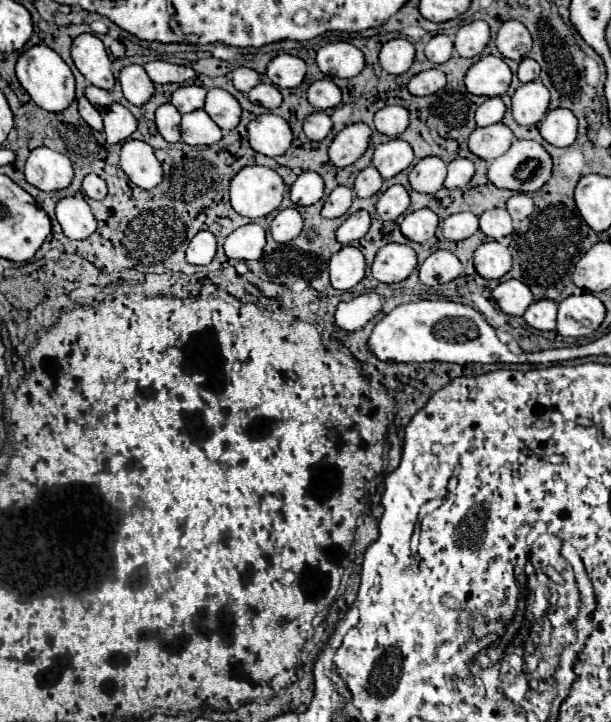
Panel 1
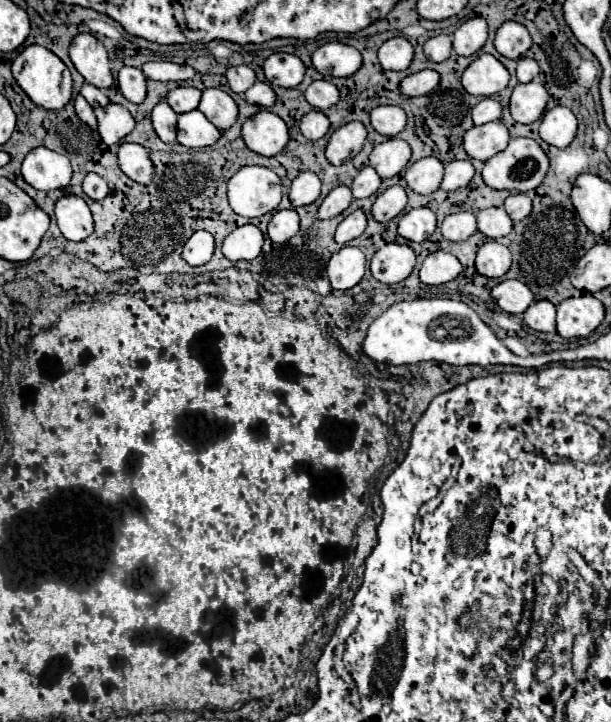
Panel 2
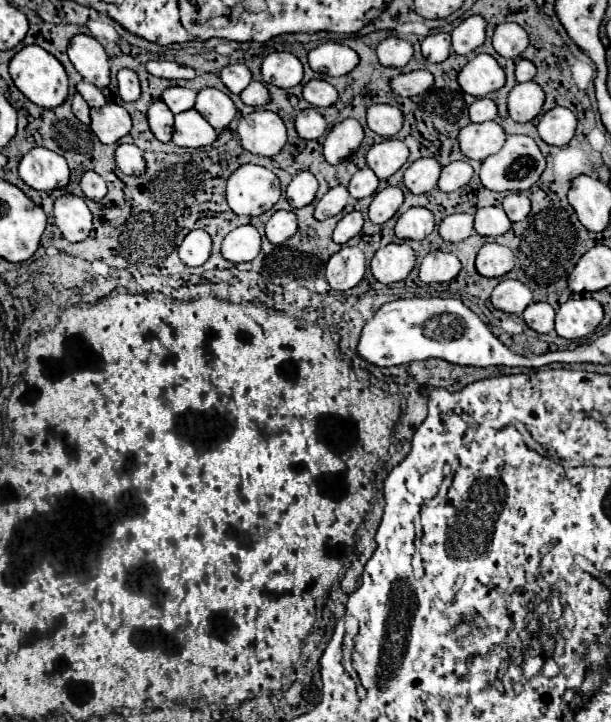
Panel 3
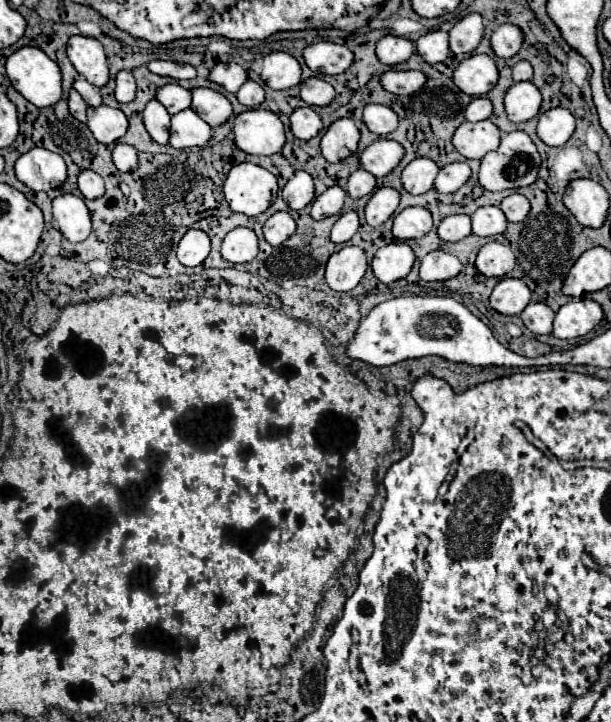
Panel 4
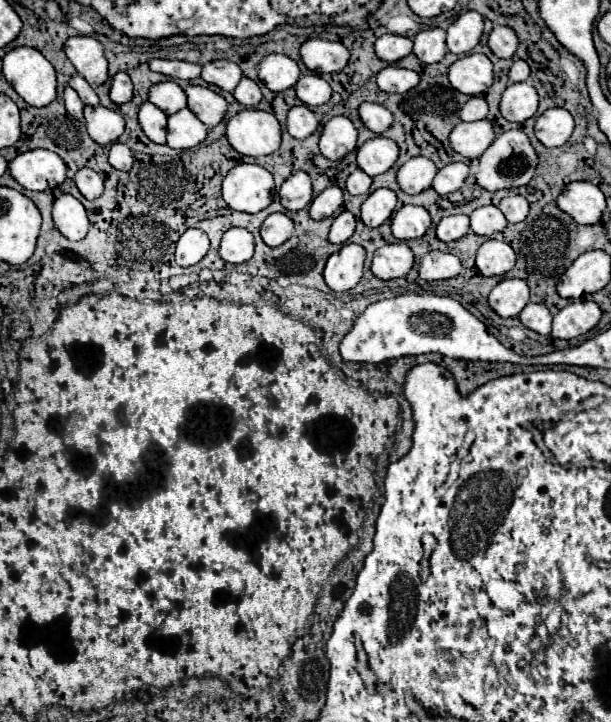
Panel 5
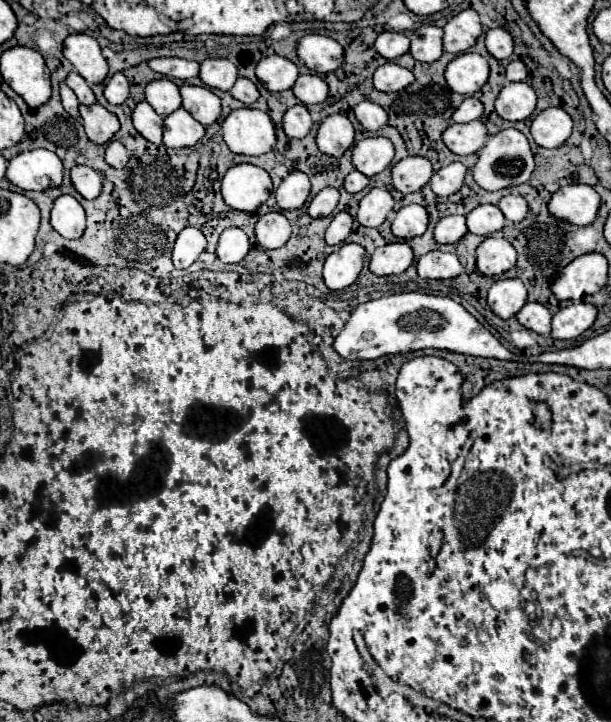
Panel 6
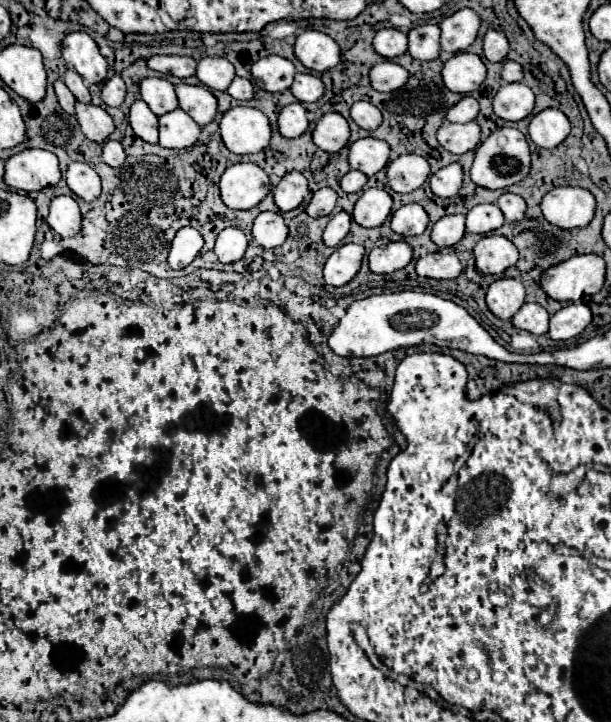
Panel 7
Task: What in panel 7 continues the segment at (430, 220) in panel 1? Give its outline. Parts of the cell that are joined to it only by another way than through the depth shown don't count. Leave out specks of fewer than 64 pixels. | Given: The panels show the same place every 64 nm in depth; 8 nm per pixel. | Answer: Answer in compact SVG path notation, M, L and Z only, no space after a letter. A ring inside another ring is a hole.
M406 204L392 214L392 230L400 236L418 236L428 226L428 214L420 204Z

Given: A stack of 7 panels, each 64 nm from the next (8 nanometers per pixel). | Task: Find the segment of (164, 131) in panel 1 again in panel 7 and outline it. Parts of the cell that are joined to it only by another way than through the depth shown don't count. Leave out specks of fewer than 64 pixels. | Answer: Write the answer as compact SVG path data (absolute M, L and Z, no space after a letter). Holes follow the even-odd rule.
M136 100L130 108L130 126L136 136L150 144L158 144L158 116L148 108L146 102Z

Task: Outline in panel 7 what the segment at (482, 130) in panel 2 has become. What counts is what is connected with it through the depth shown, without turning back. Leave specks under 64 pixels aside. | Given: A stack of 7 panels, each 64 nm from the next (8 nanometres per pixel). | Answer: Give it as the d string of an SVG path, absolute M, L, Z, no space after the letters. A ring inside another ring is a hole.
M444 122L438 130L438 142L452 154L464 154L480 144L480 126L476 122L452 124Z

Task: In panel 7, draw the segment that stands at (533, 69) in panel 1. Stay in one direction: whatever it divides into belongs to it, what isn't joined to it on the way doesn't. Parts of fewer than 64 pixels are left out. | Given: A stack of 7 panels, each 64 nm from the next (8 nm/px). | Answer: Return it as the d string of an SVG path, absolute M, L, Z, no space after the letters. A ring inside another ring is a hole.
M506 60L504 62L504 68L502 68L502 80L506 80L506 82L520 82L522 78L524 78L522 66L518 62Z

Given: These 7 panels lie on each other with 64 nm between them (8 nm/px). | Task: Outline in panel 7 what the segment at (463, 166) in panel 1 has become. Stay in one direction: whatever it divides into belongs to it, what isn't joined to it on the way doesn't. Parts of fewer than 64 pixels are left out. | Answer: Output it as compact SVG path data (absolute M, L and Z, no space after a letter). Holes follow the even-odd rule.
M450 164L430 176L430 188L438 198L452 198L462 186L462 166Z

